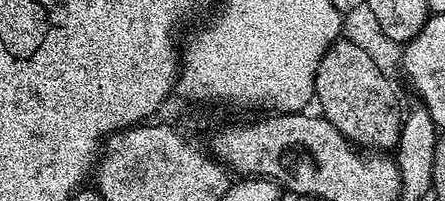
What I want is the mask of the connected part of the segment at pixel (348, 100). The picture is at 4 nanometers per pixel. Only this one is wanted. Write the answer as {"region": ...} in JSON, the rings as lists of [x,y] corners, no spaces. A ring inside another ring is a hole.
{"region":[[[340,39],[334,41],[325,51],[315,76],[315,96],[322,116],[326,117],[341,135],[352,145],[363,151],[391,151],[399,143],[399,132],[403,129],[404,110],[399,110],[399,93],[395,85],[383,74],[383,69],[371,58],[367,49],[362,49],[355,41]]]}

